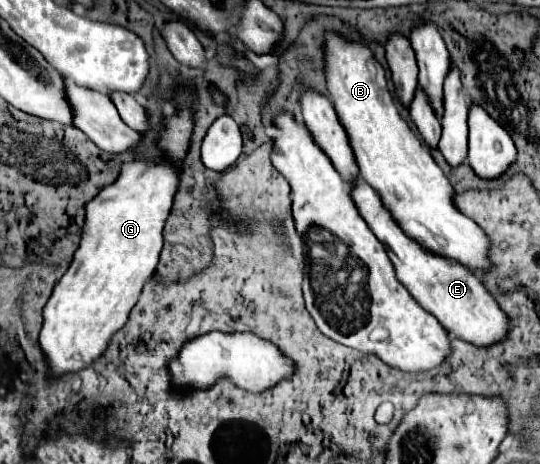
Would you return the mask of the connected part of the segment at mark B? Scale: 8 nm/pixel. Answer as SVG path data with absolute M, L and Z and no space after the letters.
M335 31L325 33L325 81L343 129L351 141L359 175L381 193L401 229L433 253L451 257L471 271L487 269L489 239L483 229L457 211L451 201L453 187L435 163L427 145L401 117L395 97L389 91L383 65L363 41L353 41Z

